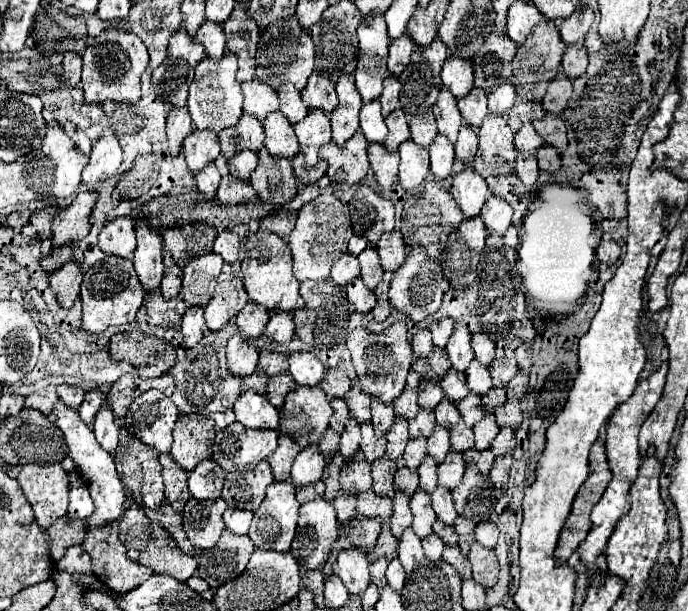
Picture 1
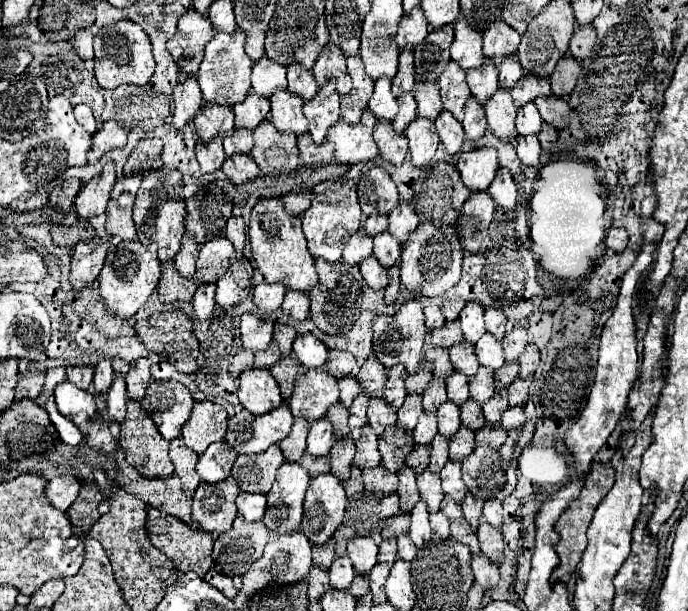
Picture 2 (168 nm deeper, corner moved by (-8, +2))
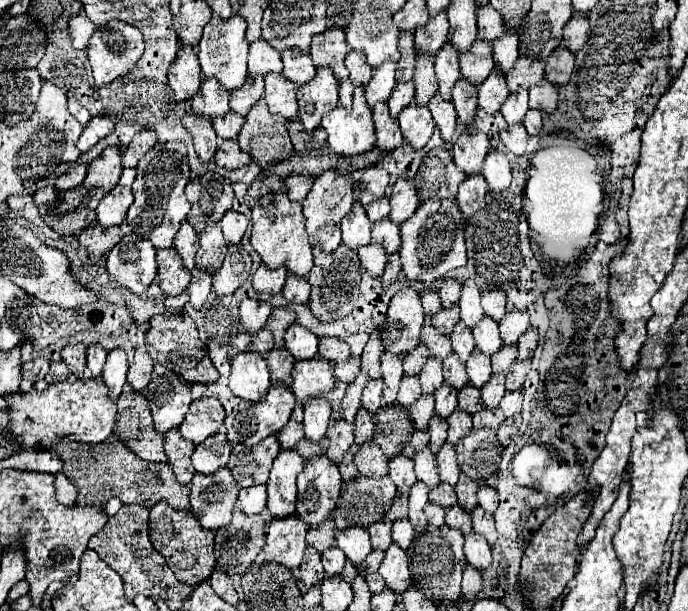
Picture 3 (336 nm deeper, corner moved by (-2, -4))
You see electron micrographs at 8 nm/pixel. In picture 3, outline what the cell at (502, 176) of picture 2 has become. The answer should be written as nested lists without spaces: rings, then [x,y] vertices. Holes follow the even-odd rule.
[[[491,149],[483,165],[483,177],[491,191],[505,191],[511,183],[509,159],[501,151]]]

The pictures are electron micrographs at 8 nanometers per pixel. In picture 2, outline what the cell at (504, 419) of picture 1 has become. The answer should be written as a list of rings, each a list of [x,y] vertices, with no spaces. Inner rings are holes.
[[[519,377],[515,383],[511,383],[511,387],[509,387],[509,405],[525,405],[529,385],[531,385],[531,377],[527,377],[527,379]]]

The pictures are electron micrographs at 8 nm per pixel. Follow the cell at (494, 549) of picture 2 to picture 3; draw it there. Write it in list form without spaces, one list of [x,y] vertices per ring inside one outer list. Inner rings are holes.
[[[481,507],[475,509],[475,513],[471,513],[473,517],[473,531],[483,535],[487,539],[487,543],[493,547],[497,541],[497,531],[495,531],[495,521],[491,515],[485,515]]]

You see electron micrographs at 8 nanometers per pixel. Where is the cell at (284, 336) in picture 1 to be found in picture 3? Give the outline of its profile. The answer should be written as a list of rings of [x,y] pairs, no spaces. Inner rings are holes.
[[[289,275],[281,293],[289,305],[305,305],[309,301],[309,283],[305,277]]]

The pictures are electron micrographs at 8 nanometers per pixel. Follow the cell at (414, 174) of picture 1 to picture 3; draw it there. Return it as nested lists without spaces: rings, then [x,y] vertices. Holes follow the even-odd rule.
[[[419,105],[405,107],[399,115],[399,125],[401,125],[401,133],[403,133],[405,141],[415,151],[419,151],[427,145],[427,141],[433,135],[433,129],[435,129],[435,123],[433,123],[429,109],[419,107]]]

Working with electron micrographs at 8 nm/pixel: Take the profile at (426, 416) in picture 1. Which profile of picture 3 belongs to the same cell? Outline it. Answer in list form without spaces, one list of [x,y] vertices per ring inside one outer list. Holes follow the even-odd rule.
[[[429,359],[421,373],[419,373],[419,381],[421,381],[421,389],[427,395],[433,395],[435,389],[439,387],[439,383],[443,383],[443,375],[441,375],[441,361],[437,359]]]

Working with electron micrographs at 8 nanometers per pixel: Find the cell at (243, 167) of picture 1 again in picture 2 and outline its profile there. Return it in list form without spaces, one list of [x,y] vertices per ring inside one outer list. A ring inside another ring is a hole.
[[[235,129],[231,135],[223,137],[223,147],[227,155],[233,153],[249,153],[253,149],[253,131]]]

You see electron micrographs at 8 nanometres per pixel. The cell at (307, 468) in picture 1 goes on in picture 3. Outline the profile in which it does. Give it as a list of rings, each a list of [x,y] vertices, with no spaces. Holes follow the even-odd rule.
[[[323,397],[307,401],[305,403],[305,437],[313,443],[319,443],[329,427],[329,417],[331,417],[331,407]]]

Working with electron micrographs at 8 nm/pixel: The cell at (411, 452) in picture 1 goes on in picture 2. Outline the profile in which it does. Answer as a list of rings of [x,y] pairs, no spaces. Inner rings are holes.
[[[421,413],[419,423],[413,429],[413,441],[417,445],[427,445],[431,443],[435,433],[437,433],[437,413]]]

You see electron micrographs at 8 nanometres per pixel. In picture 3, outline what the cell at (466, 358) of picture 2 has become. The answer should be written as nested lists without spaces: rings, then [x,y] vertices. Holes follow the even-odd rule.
[[[457,323],[451,333],[451,345],[453,345],[453,351],[459,355],[459,359],[467,361],[467,357],[471,355],[473,347],[475,347],[471,329],[467,329],[467,325],[463,325],[463,323]]]

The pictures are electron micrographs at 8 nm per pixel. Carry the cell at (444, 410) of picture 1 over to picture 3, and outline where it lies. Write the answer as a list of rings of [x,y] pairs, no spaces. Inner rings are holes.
[[[451,353],[445,361],[443,361],[443,377],[445,383],[451,385],[453,389],[463,389],[463,385],[467,385],[467,373],[465,373],[465,365],[459,361],[459,357],[455,353]]]

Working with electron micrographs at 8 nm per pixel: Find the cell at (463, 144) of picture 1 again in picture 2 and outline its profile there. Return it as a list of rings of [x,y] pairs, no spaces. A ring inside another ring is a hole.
[[[471,95],[465,103],[465,117],[463,117],[463,129],[465,129],[465,137],[471,141],[479,141],[487,129],[487,119],[485,119],[485,111],[483,105]]]

